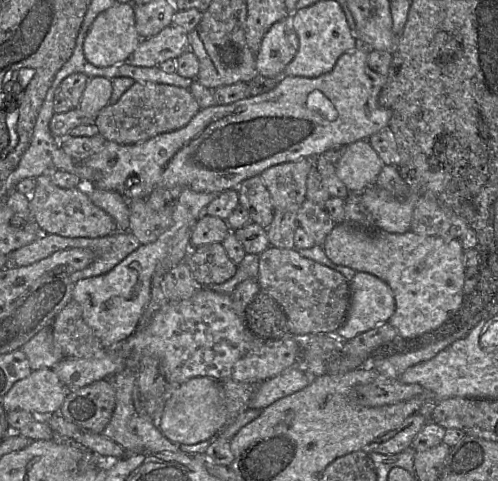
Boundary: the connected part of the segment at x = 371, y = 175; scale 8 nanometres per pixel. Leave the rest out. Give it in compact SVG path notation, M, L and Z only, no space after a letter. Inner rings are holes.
M357 140L346 146L344 154L334 164L336 174L346 185L350 192L362 193L365 189L375 184L381 173L384 163L368 140Z

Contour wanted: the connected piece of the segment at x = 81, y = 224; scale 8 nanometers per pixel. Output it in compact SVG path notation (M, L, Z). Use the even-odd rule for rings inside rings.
M50 174L35 178L36 187L29 196L31 217L45 232L65 237L96 238L117 233L114 219L96 206L84 189L64 189L53 183Z

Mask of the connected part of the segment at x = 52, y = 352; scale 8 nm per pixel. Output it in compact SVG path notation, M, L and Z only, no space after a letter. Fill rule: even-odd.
M51 325L42 328L20 349L28 357L33 371L52 369L65 359L61 349L54 342Z

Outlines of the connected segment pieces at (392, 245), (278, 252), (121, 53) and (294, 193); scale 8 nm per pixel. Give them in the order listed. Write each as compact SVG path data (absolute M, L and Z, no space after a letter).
M341 223L321 247L334 264L372 274L389 285L395 298L395 312L388 323L403 339L418 340L437 330L454 318L464 303L465 249L457 239L421 236L411 231L394 234L379 229L367 231Z
M268 247L258 256L257 280L261 291L271 296L283 308L294 334L334 334L347 318L351 303L349 281L336 270L300 255L296 248Z
M116 2L112 7L100 13L93 22L84 39L84 54L86 59L97 67L113 66L127 62L140 40L135 27L134 5Z
M301 159L271 166L260 174L274 209L298 211L307 200L307 177L314 164L314 159Z

